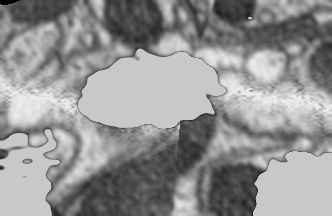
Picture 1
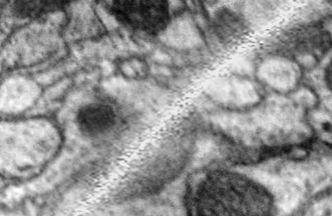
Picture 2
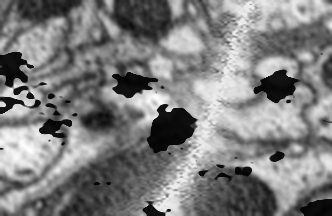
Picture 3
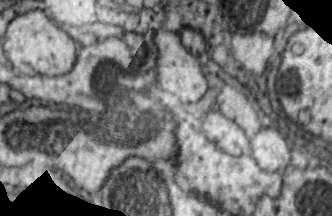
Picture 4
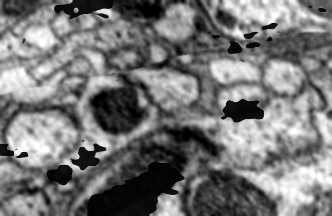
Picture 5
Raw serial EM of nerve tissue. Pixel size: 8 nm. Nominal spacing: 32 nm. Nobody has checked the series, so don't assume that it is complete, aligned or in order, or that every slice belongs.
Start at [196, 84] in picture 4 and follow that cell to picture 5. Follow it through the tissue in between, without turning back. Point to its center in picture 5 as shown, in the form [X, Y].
[170, 88]

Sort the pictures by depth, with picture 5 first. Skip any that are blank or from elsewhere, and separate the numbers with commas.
5, 4, 2, 3, 1

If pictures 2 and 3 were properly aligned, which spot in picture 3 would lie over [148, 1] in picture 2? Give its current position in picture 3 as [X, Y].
[150, 5]

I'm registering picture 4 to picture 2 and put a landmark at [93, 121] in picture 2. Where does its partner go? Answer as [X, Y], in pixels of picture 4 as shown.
[106, 79]

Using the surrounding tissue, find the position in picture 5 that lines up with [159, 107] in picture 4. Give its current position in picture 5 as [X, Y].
[177, 127]

